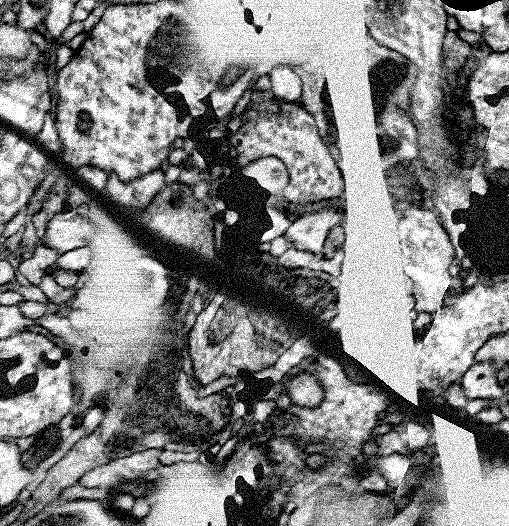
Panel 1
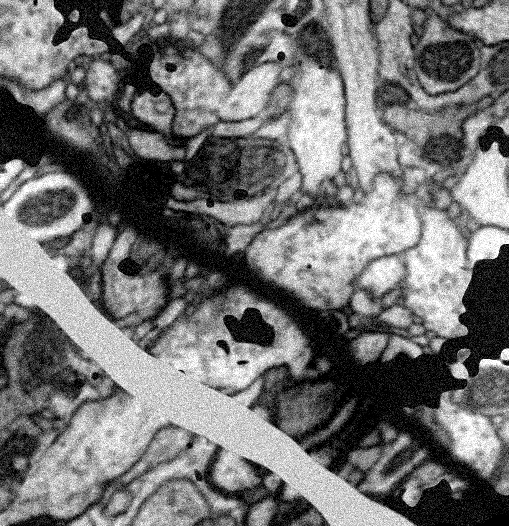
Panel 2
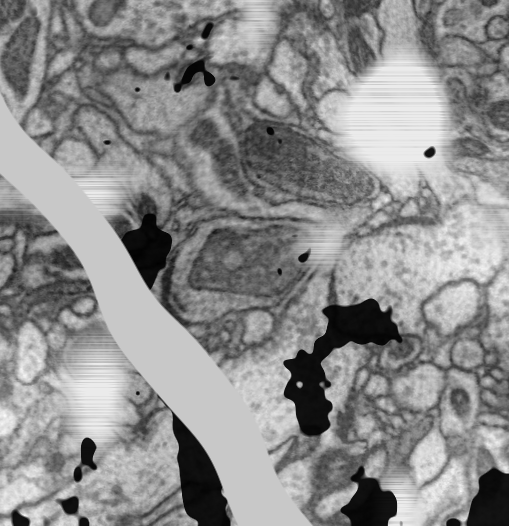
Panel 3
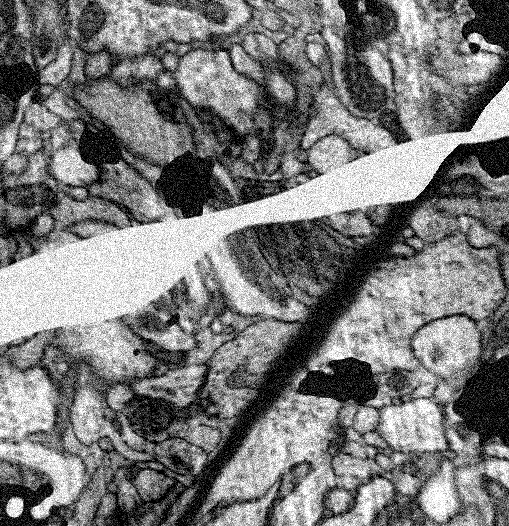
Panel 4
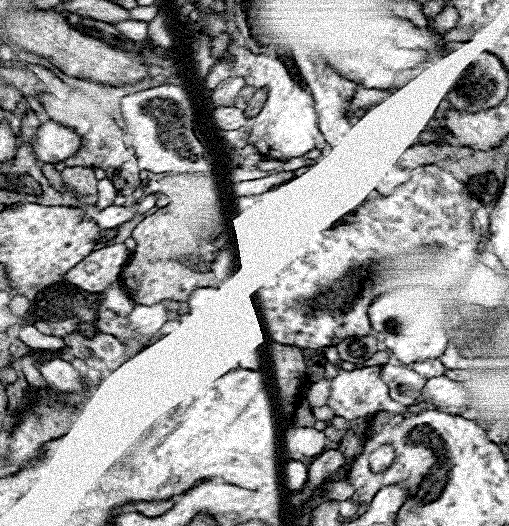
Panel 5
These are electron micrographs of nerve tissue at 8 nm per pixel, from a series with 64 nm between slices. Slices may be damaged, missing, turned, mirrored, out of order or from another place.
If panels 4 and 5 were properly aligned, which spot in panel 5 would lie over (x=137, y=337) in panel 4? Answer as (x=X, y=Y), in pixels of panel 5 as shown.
(x=72, y=227)

